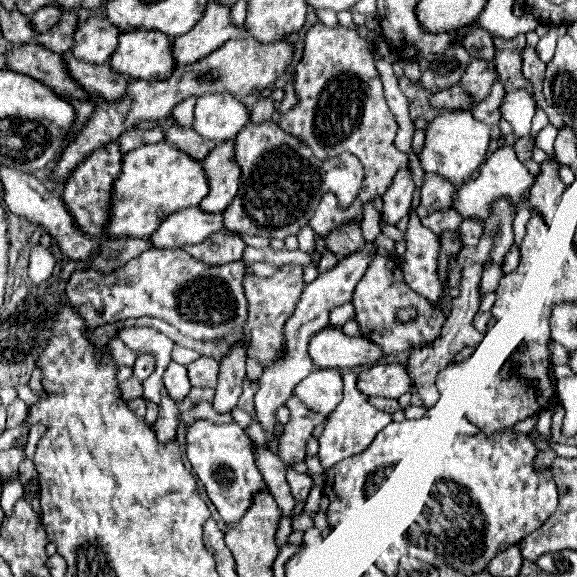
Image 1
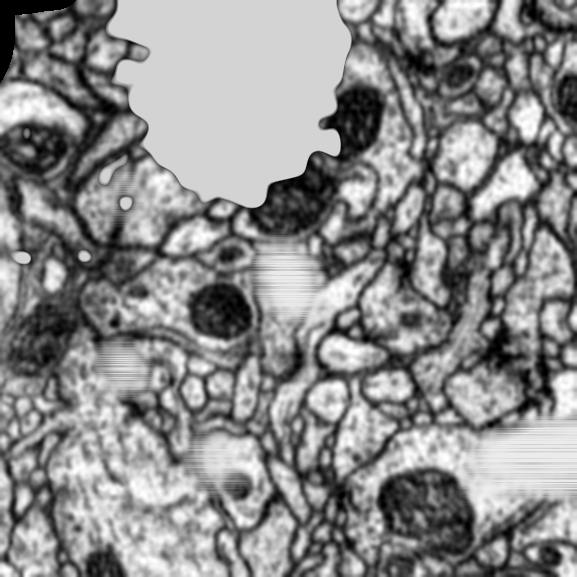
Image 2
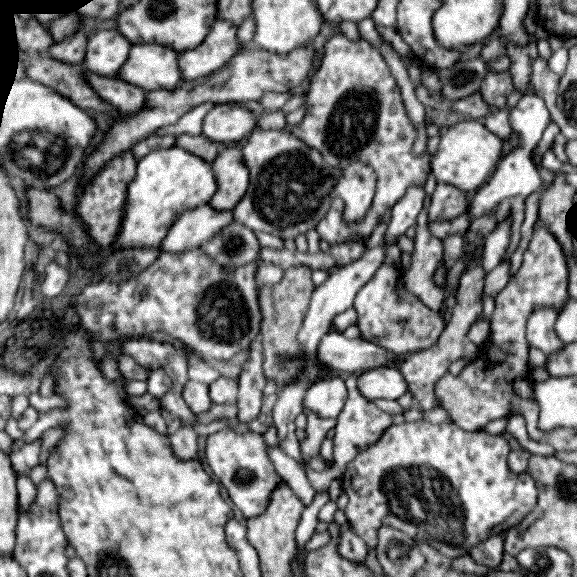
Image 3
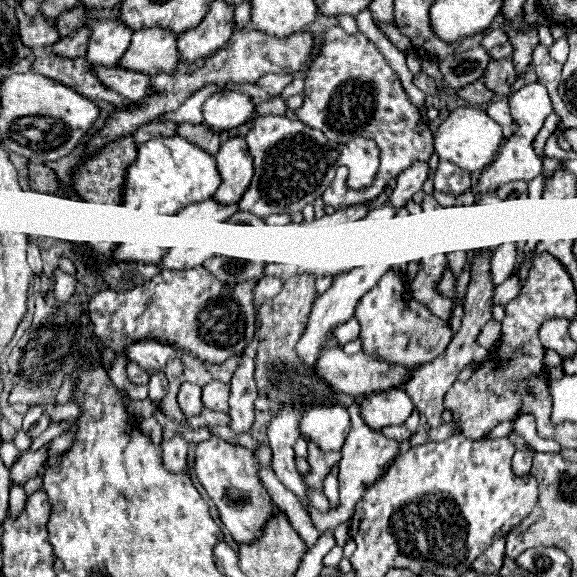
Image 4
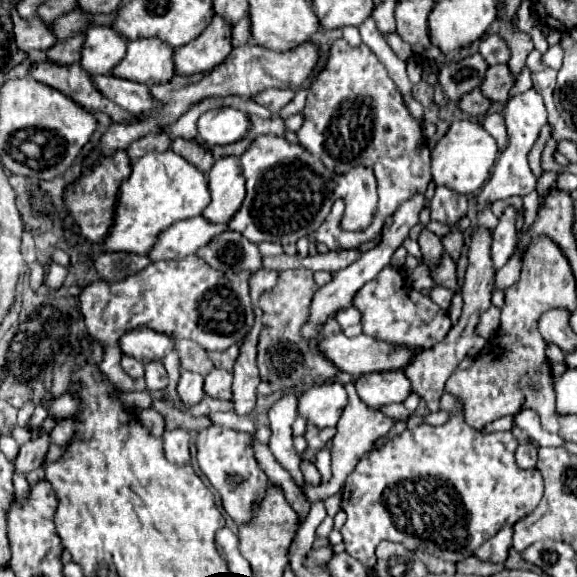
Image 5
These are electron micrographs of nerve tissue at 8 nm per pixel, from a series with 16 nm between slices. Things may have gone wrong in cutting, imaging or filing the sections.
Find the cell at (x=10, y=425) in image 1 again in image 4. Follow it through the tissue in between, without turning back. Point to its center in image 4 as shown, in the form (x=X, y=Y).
(x=42, y=425)

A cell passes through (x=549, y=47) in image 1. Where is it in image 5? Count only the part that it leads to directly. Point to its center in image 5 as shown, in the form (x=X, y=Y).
(x=553, y=59)

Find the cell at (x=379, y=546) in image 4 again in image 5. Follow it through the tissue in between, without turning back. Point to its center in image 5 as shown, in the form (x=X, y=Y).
(x=443, y=491)

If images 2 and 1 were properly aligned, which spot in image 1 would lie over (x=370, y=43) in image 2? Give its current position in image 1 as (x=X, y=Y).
(x=352, y=30)

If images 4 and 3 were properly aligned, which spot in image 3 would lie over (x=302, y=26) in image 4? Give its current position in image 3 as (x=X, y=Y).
(x=305, y=39)

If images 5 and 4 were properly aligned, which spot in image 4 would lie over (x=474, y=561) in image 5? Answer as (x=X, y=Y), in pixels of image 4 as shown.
(x=472, y=574)

